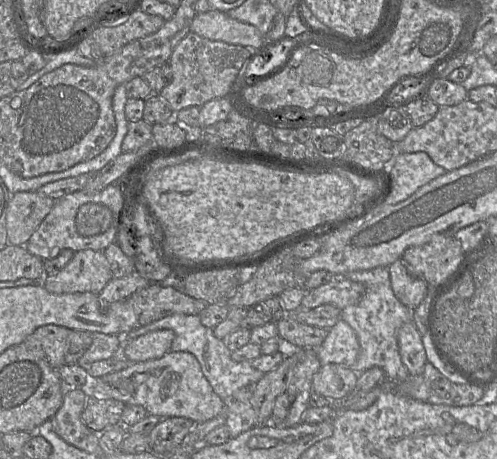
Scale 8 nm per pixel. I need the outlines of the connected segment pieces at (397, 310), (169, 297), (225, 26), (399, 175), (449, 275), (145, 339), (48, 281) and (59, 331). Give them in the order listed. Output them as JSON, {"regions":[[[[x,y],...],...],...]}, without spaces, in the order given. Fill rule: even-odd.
{"regions":[[[[387,267],[353,271],[334,277],[345,277],[361,283],[365,293],[357,304],[341,310],[338,323],[328,329],[327,337],[317,349],[321,366],[343,364],[358,373],[379,367],[385,372],[387,381],[407,379],[409,374],[400,356],[397,332],[411,320],[412,310],[395,296]]],[[[151,283],[128,297],[140,325],[147,325],[167,315],[199,315],[208,305],[204,300],[186,295],[173,287]]],[[[216,9],[194,16],[190,31],[213,41],[241,45],[252,51],[260,51],[266,45],[266,38],[253,25],[238,21]]],[[[425,152],[395,154],[394,161],[387,169],[392,180],[391,193],[384,204],[370,214],[377,214],[384,206],[404,201],[421,186],[447,172],[435,164]]],[[[450,234],[434,235],[429,242],[406,249],[401,257],[412,273],[436,287],[437,297],[464,273],[471,260]]],[[[169,329],[147,332],[131,340],[126,345],[125,355],[131,362],[161,358],[171,351],[174,338],[174,332]]],[[[81,250],[75,252],[71,261],[59,273],[45,274],[42,285],[55,294],[99,294],[112,278],[110,265],[103,251]]],[[[48,324],[38,327],[23,343],[29,349],[41,350],[49,364],[58,368],[76,364],[92,341],[92,332]]]]}

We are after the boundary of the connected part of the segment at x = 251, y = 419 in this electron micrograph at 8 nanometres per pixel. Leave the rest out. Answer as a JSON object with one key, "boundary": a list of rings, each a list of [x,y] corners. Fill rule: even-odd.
{"boundary":[[[254,384],[236,390],[224,400],[225,425],[228,427],[230,437],[236,437],[260,425],[258,415],[252,406],[253,393]]]}

